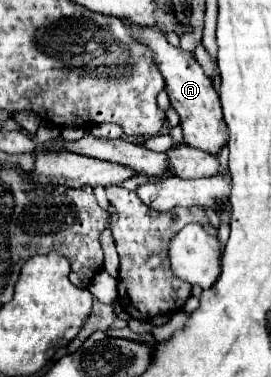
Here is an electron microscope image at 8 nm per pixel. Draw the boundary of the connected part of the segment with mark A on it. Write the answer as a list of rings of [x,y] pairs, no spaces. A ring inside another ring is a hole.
[[[127,19],[123,23],[129,27],[133,39],[153,53],[153,61],[157,63],[163,79],[165,79],[165,91],[169,95],[171,107],[179,113],[181,117],[181,129],[183,129],[183,141],[191,147],[205,149],[207,153],[219,153],[219,149],[227,143],[229,135],[225,129],[223,113],[221,113],[221,103],[219,103],[219,93],[215,91],[211,79],[205,75],[203,67],[195,61],[195,57],[181,47],[173,47],[165,33],[159,27],[139,27]]]

